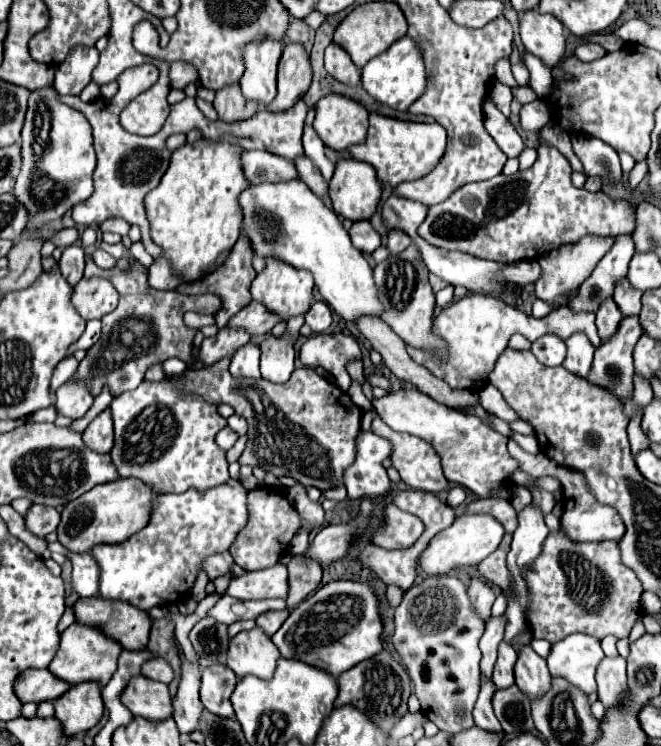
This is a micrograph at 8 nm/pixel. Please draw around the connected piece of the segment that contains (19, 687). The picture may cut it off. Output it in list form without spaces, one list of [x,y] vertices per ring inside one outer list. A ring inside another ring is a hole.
[[[30,668],[24,670],[16,680],[16,696],[22,702],[44,702],[44,700],[56,700],[64,692],[70,690],[70,684],[54,676],[48,668]]]

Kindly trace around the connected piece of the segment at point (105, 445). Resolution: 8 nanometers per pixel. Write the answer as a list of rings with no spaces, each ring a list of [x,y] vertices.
[[[110,410],[100,412],[100,414],[88,424],[88,428],[82,432],[82,440],[84,440],[84,444],[88,444],[88,448],[92,448],[94,452],[104,452],[104,454],[108,454],[108,452],[112,450],[114,430],[112,430]]]

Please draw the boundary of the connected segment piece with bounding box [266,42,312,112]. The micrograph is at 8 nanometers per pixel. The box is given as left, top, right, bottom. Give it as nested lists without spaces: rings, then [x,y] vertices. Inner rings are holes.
[[[300,42],[286,44],[278,64],[278,94],[266,110],[280,112],[292,108],[296,100],[304,98],[310,84],[312,84],[312,66],[304,44]]]

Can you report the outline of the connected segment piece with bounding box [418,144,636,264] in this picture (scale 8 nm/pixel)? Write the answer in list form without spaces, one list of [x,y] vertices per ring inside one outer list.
[[[542,144],[537,149],[538,160],[532,168],[516,172],[512,176],[496,176],[484,182],[472,182],[458,188],[448,200],[432,206],[428,210],[426,220],[420,224],[418,234],[432,246],[444,250],[460,250],[472,254],[476,258],[492,260],[492,262],[518,262],[518,260],[532,260],[538,254],[546,254],[562,244],[570,244],[580,240],[586,234],[598,236],[618,236],[636,230],[636,216],[634,208],[626,200],[612,200],[604,192],[588,192],[584,188],[574,188],[570,182],[572,168],[570,162],[560,154],[559,150]]]

